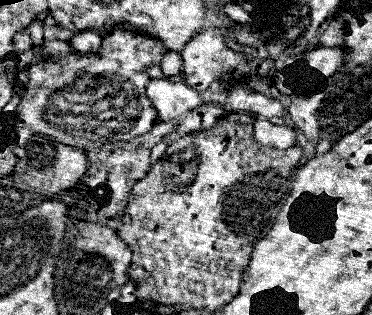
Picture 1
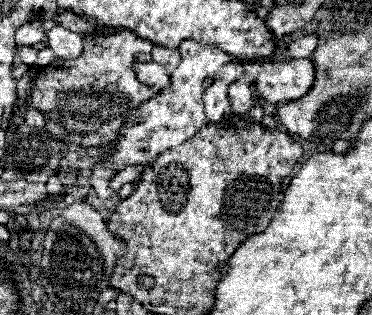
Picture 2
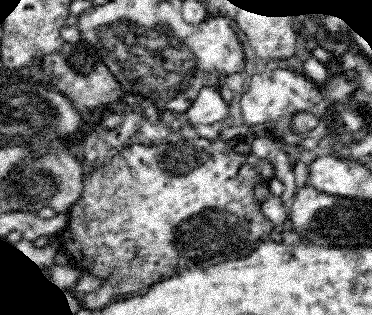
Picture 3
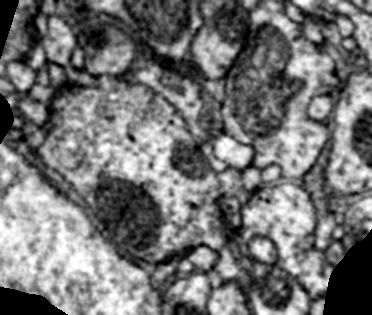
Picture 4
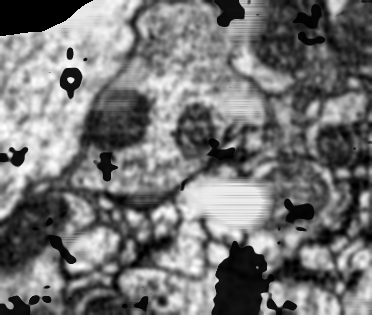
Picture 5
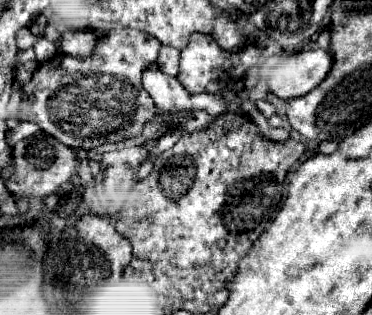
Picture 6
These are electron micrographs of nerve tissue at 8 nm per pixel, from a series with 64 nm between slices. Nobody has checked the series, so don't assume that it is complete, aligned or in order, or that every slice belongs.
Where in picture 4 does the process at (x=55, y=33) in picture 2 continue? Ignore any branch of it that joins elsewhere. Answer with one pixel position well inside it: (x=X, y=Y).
(x=319, y=107)

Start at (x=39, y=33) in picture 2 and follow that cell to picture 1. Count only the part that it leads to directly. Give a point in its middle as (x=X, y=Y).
(x=23, y=40)

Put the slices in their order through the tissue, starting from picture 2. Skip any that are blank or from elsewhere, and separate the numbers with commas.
2, 5, 6, 1, 3, 4

